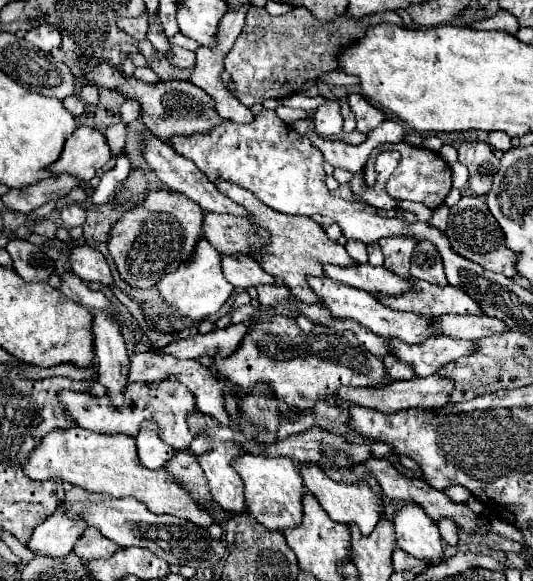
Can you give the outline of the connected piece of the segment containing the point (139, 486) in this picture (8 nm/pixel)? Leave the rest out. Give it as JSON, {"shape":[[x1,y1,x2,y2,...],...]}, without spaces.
{"shape":[[72,426,68,430,56,428,50,434,46,434,30,452,28,460,22,464,22,472,32,480,60,478,64,482,82,486,92,492,112,494,116,498,132,496,144,502,146,508,154,514,172,514,200,528,206,528,216,522,212,514,200,510,196,502,192,502,190,494,172,478,168,478,168,474,162,468,148,470,140,466,136,456,136,442,134,438,124,438,124,434,118,434,116,438,104,438,104,434,88,434,88,430,80,430,78,426]]}

